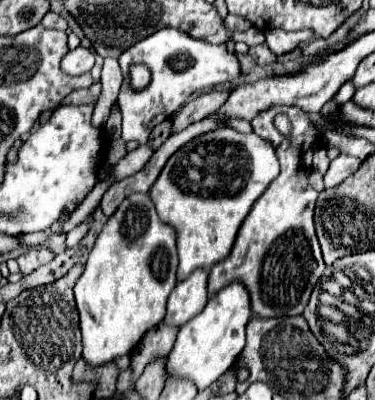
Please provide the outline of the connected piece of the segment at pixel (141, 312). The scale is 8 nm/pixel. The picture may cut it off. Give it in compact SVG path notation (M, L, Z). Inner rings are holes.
M149 193L129 195L119 209L109 217L103 231L99 233L83 275L75 285L75 301L81 315L81 333L83 333L83 357L91 367L99 367L117 359L119 355L131 353L141 337L163 321L167 297L173 291L177 279L177 235L175 229L163 223L151 203Z

